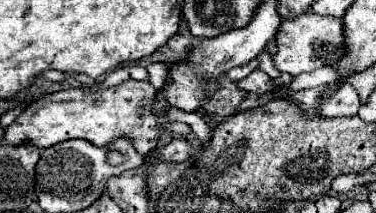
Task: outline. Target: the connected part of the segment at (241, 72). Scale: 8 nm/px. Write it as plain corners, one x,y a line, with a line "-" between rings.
253,58
253,60
247,62
244,66
230,69
229,72
226,73
226,76
229,80
233,80
233,82
235,82
235,80
241,80
241,78
249,76
255,68
257,68
257,58

